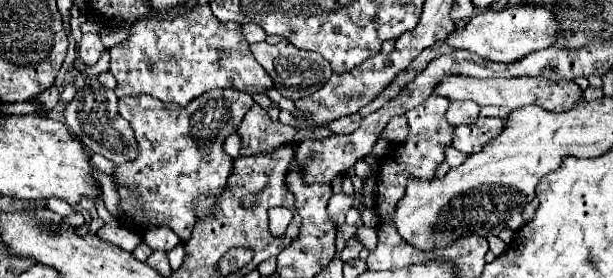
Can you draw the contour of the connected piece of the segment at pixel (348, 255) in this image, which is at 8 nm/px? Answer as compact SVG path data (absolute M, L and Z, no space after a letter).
M353 237L353 239L345 245L345 249L343 249L343 253L341 253L341 261L351 261L351 259L359 257L359 251L361 251L361 249L363 249L363 243Z

